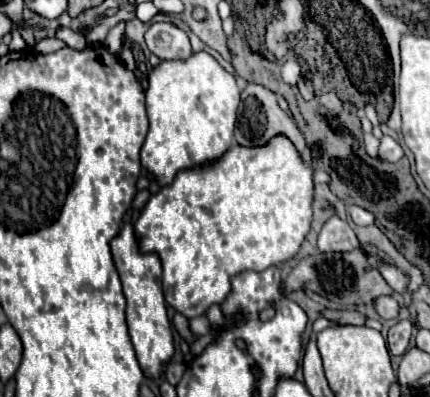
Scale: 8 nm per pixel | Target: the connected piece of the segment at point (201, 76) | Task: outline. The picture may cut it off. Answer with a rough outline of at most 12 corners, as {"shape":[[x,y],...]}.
{"shape":[[209,52],[147,80],[161,186],[233,144],[239,86]]}

